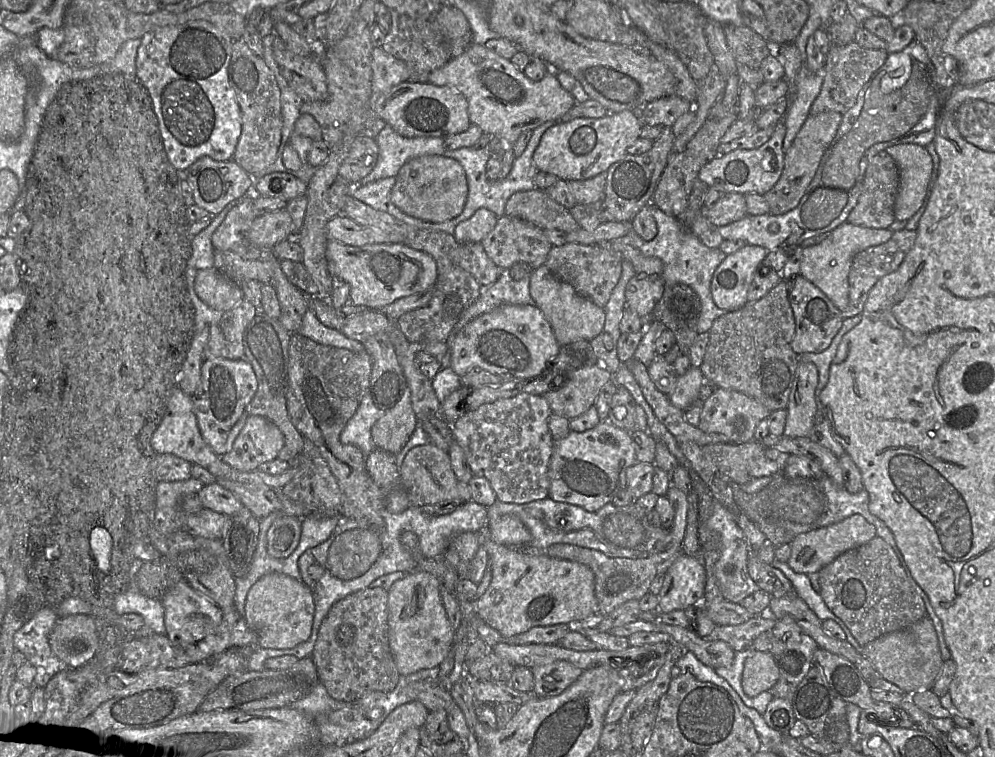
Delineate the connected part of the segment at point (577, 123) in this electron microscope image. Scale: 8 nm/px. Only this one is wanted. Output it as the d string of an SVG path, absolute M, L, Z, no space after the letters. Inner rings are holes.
M632 110L607 114L601 118L576 118L569 122L557 122L543 134L533 154L538 171L553 174L558 179L587 180L627 155L627 149L640 138L643 122Z

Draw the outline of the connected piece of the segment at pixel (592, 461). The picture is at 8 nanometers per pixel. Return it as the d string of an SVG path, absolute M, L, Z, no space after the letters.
M607 420L584 432L570 431L565 438L554 441L548 466L548 497L595 512L610 503L620 490L626 489L626 470L635 463L636 452L631 432Z

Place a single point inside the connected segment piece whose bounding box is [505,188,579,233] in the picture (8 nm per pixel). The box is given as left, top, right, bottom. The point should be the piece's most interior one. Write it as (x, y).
(535, 206)

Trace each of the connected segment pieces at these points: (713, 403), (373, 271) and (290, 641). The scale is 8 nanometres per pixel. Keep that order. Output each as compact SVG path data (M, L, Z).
M716 388L702 403L698 428L705 433L723 434L729 443L744 444L754 440L758 424L770 414L771 412L763 404L752 397L734 390Z
M328 239L326 258L331 275L349 285L350 303L370 310L380 310L402 297L433 288L437 280L435 260L406 244L350 246Z
M273 572L261 577L249 590L244 608L247 625L258 636L257 646L291 649L306 641L312 630L315 605L311 588L288 575Z

